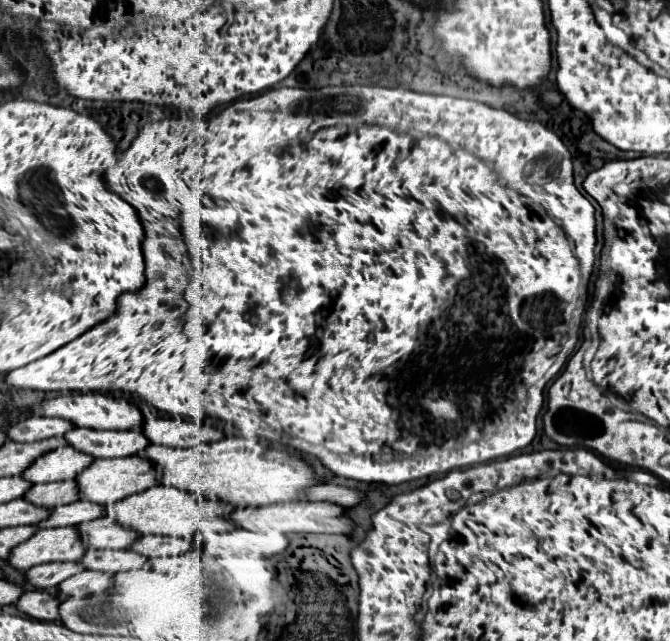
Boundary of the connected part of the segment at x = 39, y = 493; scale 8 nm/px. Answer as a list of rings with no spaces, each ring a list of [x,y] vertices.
[[[50,482],[50,484],[34,484],[24,496],[34,506],[54,508],[62,504],[70,504],[78,500],[78,488],[74,482]]]

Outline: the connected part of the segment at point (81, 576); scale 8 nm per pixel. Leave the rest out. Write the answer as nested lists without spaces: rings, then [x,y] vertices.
[[[82,570],[66,580],[62,580],[56,590],[58,596],[90,596],[96,592],[104,592],[112,586],[112,574],[104,572],[92,572],[92,570]]]

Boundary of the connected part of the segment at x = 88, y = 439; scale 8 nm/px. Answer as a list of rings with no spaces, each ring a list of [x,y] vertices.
[[[72,428],[64,436],[68,446],[84,452],[92,458],[120,458],[134,456],[150,442],[138,430],[90,430],[90,428]]]

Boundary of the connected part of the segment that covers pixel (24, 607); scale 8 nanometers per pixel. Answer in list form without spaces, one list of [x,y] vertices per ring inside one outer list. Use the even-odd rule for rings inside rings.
[[[26,590],[12,606],[34,620],[58,620],[56,596],[42,590]]]

